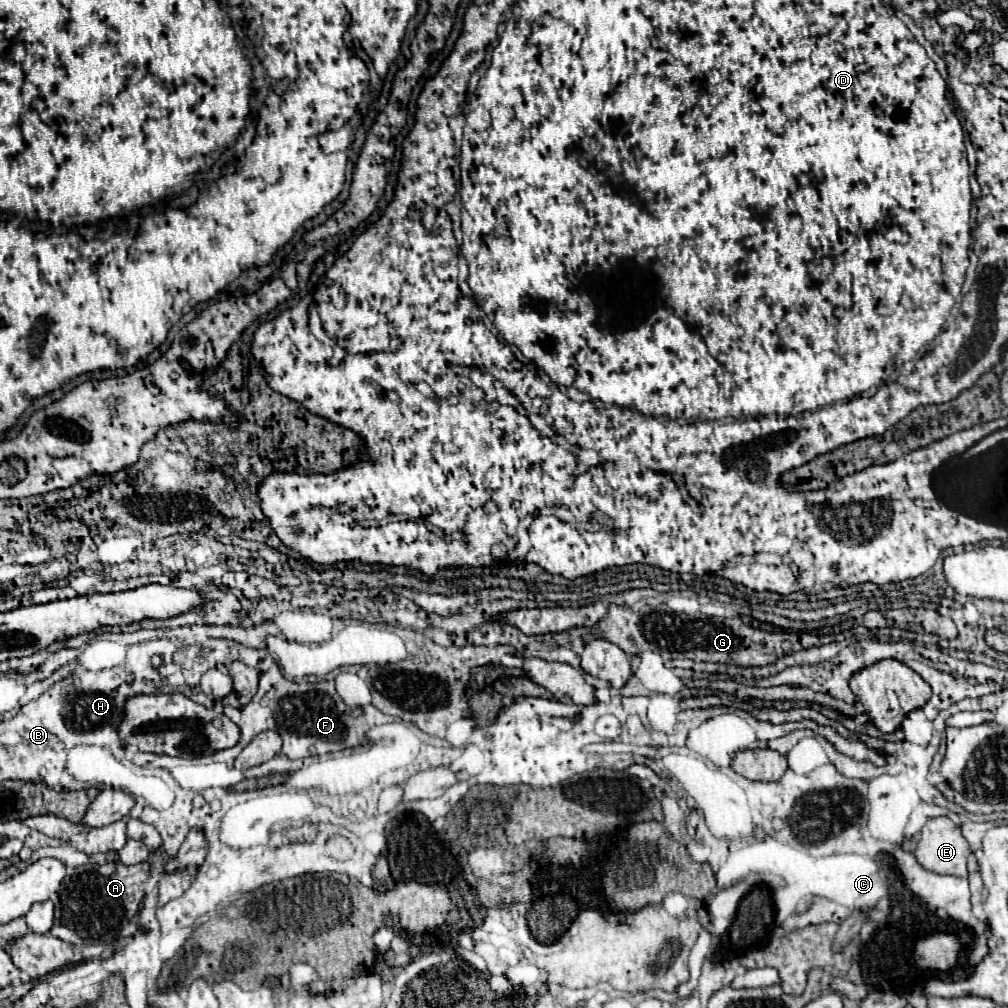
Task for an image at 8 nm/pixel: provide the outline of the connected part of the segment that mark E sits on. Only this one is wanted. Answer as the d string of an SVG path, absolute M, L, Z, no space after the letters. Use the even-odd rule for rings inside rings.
M949 817L927 821L919 835L915 859L923 869L939 875L967 877L969 843Z

